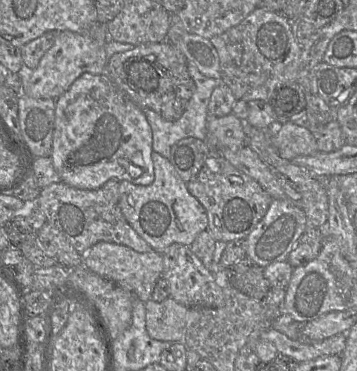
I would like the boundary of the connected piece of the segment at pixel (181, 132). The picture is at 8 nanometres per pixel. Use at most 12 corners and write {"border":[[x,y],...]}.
{"border":[[187,61],[196,89],[184,113],[167,121],[142,109],[152,131],[152,150],[169,159],[185,138],[206,141],[208,105],[221,80]]}

